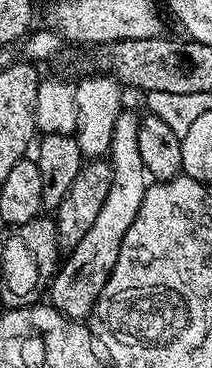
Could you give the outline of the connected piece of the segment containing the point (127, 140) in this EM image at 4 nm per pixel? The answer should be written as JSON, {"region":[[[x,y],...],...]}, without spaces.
{"region":[[[130,109],[123,110],[116,121],[116,129],[112,133],[112,145],[108,162],[112,170],[112,189],[108,189],[108,197],[104,197],[104,205],[97,215],[92,229],[80,237],[80,245],[76,245],[61,260],[54,272],[54,278],[48,284],[48,299],[55,309],[64,315],[79,321],[85,320],[94,310],[94,303],[104,289],[104,285],[120,255],[120,245],[124,241],[124,233],[128,233],[128,225],[136,219],[140,209],[140,201],[144,201],[144,193],[148,186],[148,172],[140,157],[140,141],[138,140],[139,116],[133,115]]]}

